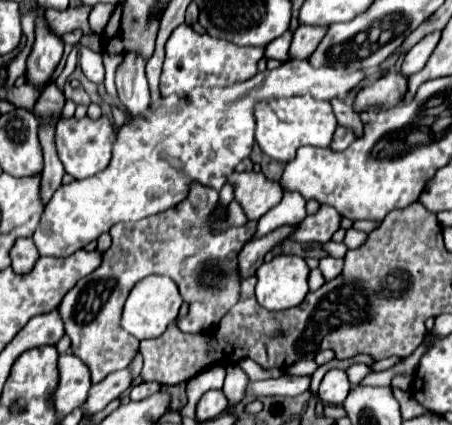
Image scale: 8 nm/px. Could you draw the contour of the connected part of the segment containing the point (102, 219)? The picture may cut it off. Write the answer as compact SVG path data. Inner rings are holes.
M290 60L276 70L258 72L246 82L204 90L202 96L190 96L178 102L168 102L166 98L150 102L150 108L142 116L130 116L118 128L108 168L92 178L62 184L54 192L32 236L40 256L72 256L118 222L136 222L174 208L188 196L192 182L220 190L236 164L248 158L256 144L256 102L300 94L310 94L316 100L344 100L366 78L366 70L355 63L355 67L321 64L321 68L312 68L308 60Z

